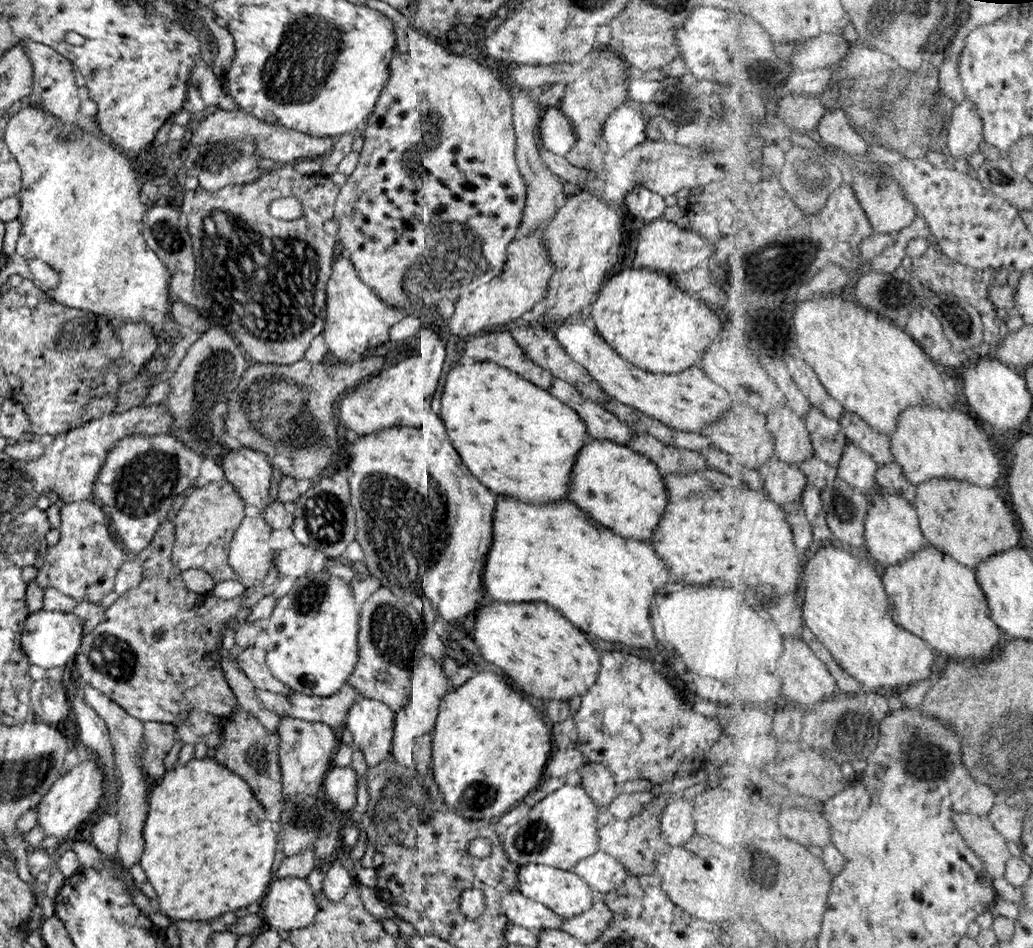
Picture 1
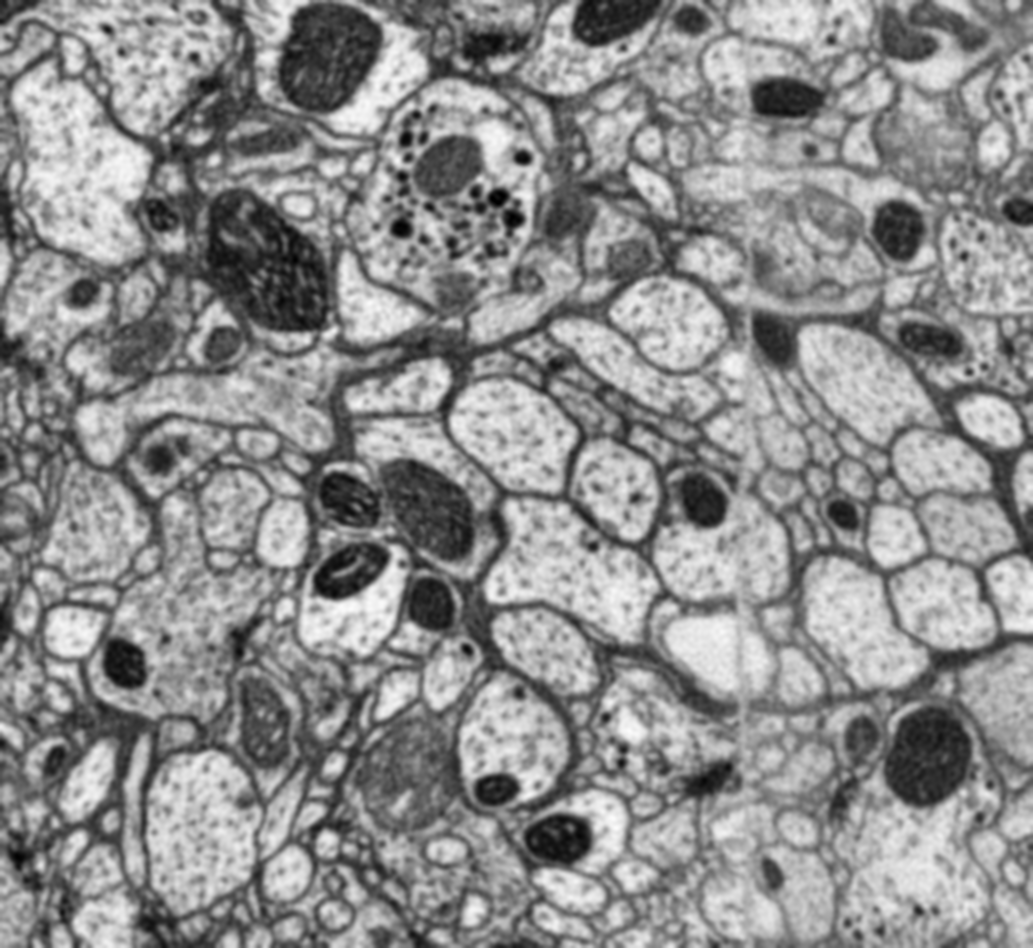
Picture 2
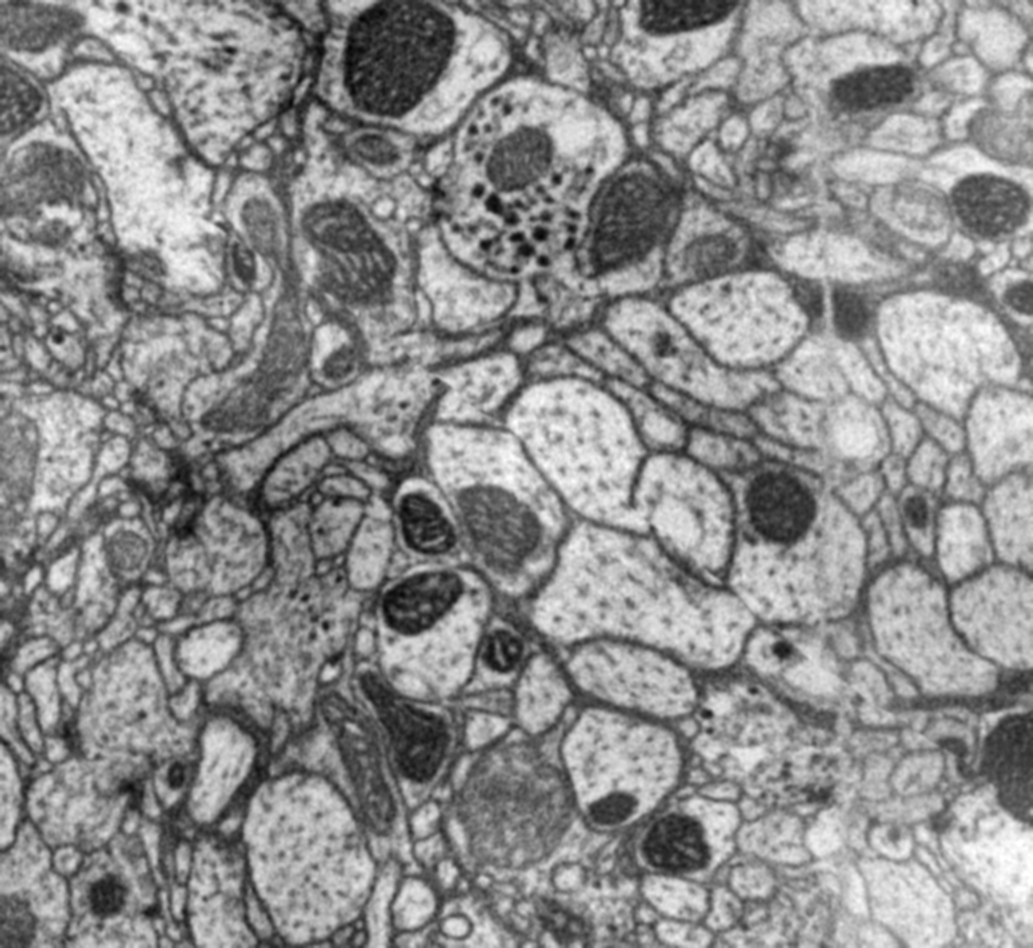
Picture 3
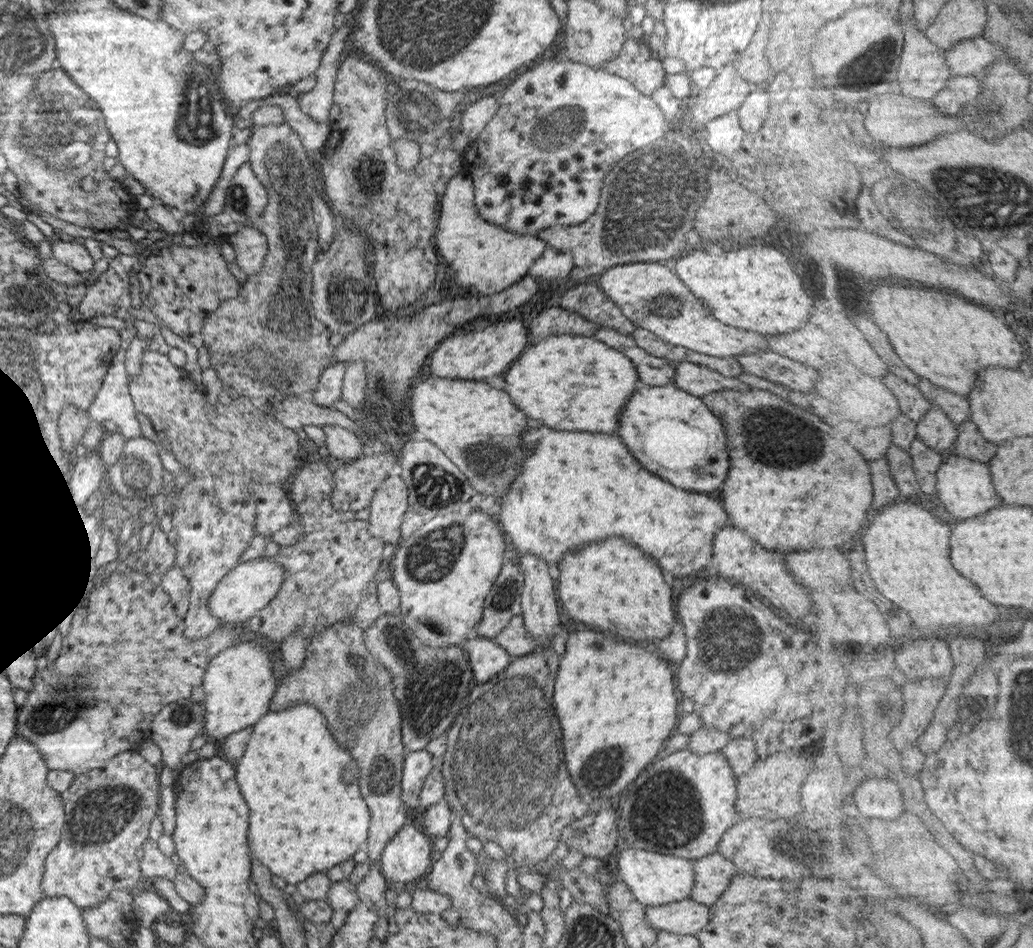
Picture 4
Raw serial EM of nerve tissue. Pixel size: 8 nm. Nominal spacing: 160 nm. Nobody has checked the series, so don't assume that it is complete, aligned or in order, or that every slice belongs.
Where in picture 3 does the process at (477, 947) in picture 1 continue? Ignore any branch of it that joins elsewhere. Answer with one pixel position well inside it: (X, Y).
(510, 816)

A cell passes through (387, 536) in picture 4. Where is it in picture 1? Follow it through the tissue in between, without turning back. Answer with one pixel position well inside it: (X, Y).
(248, 556)

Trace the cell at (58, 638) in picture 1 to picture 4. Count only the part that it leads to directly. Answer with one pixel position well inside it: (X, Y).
(244, 592)

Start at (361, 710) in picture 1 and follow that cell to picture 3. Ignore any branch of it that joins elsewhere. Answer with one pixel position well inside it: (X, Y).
(481, 727)

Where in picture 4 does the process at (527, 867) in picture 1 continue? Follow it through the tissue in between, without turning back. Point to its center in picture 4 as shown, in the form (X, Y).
(656, 880)

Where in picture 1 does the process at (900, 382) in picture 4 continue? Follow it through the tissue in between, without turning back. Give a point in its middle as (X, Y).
(829, 435)

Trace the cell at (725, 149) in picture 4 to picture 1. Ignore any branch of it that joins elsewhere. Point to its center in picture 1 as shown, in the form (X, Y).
(640, 202)

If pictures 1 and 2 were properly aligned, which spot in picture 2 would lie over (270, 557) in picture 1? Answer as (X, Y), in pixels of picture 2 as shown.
(296, 538)

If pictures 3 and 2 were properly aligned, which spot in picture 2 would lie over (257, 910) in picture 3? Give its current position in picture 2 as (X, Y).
(147, 879)

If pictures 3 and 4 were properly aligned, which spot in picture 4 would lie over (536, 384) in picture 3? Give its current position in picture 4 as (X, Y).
(543, 350)

